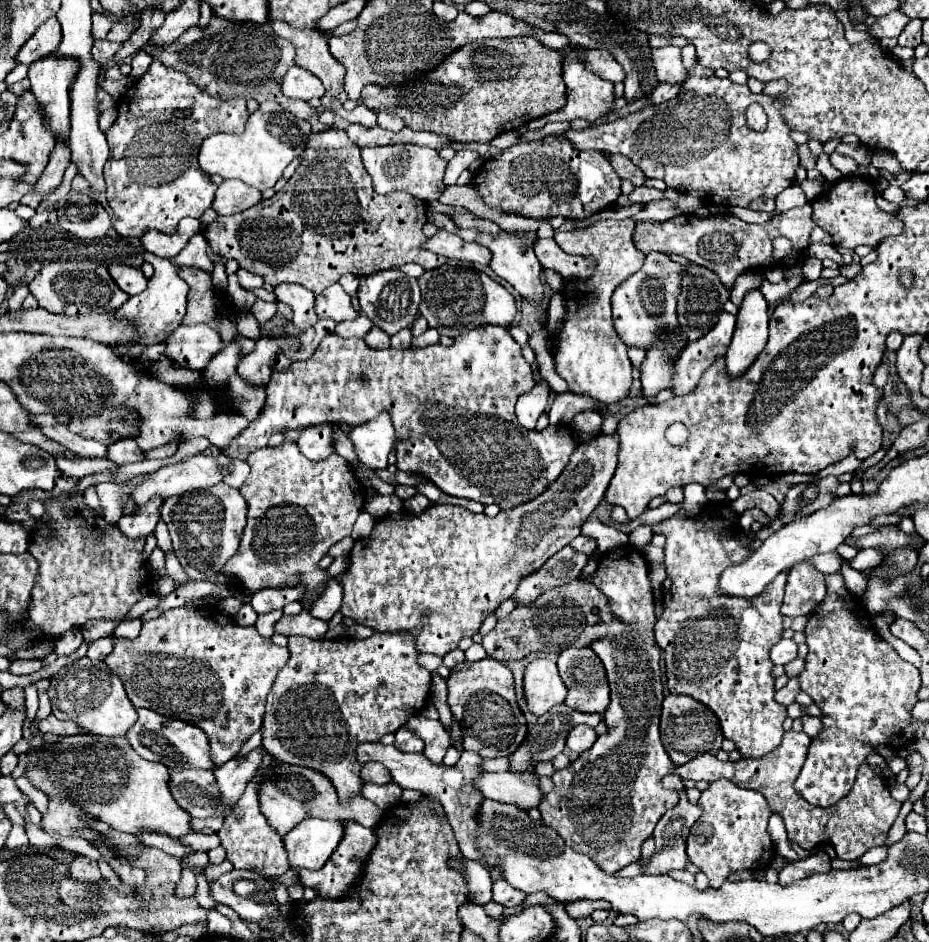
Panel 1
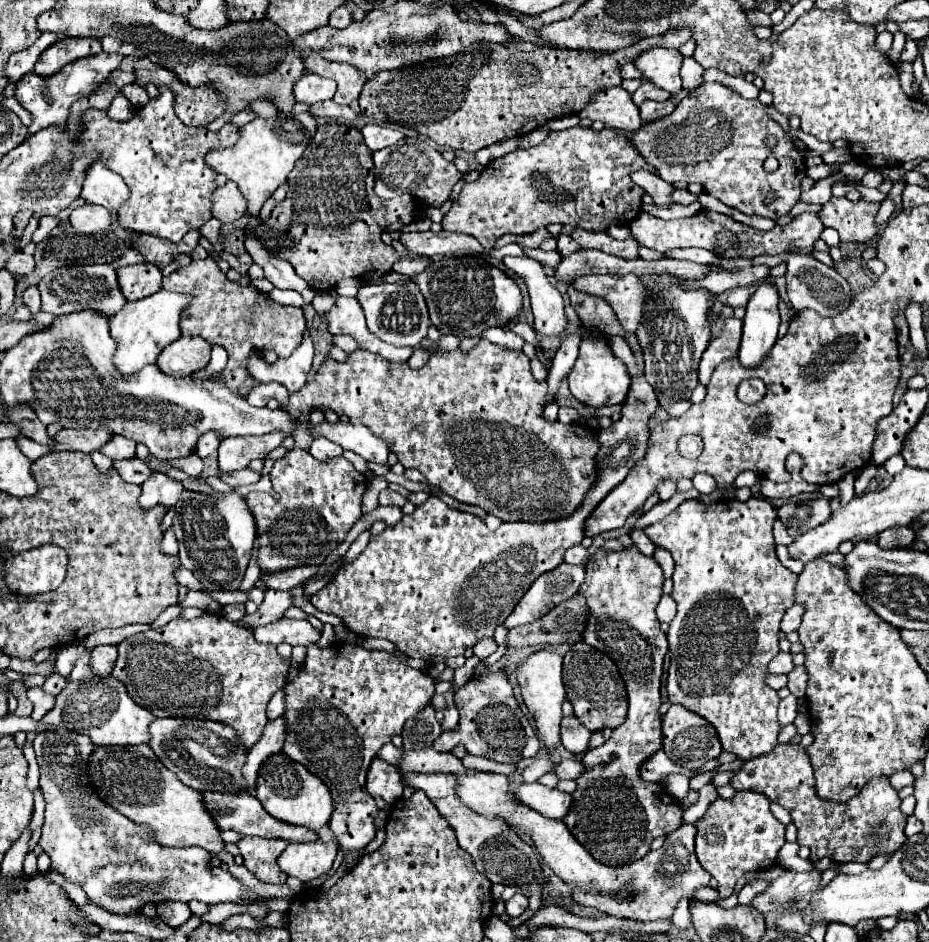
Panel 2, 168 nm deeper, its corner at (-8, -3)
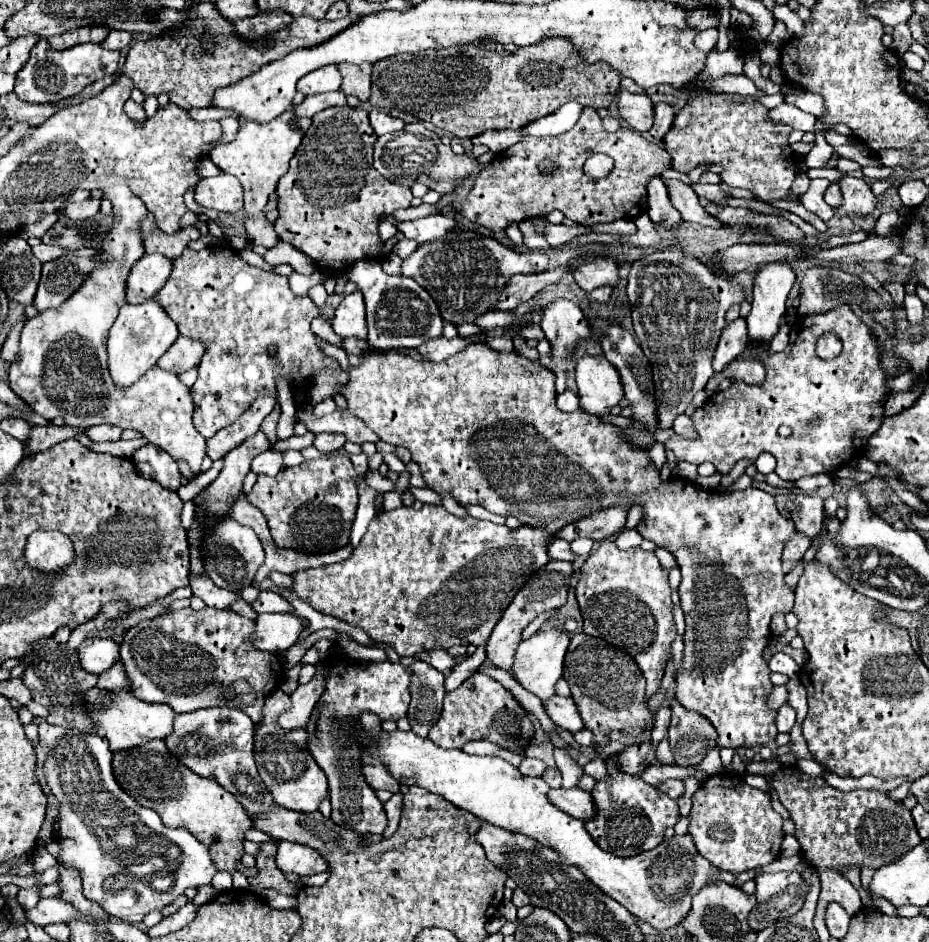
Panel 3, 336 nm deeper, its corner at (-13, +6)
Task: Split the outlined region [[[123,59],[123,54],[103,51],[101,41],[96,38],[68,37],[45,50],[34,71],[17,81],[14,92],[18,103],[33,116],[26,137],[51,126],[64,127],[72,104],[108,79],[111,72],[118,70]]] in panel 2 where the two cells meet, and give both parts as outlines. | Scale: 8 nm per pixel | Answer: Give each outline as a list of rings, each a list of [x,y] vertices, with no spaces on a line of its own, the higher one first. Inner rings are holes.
[[[68,37],[66,40],[49,47],[39,56],[34,72],[38,76],[49,78],[79,58],[99,54],[101,49],[101,41],[96,40],[96,38],[75,39]]]
[[[101,49],[99,54],[79,58],[49,78],[38,76],[34,71],[25,74],[16,83],[14,97],[33,116],[31,125],[27,127],[26,137],[33,136],[35,133],[51,126],[64,127],[72,104],[86,94],[90,94],[99,84],[108,79],[111,72],[118,70],[123,59],[123,54],[105,52]]]

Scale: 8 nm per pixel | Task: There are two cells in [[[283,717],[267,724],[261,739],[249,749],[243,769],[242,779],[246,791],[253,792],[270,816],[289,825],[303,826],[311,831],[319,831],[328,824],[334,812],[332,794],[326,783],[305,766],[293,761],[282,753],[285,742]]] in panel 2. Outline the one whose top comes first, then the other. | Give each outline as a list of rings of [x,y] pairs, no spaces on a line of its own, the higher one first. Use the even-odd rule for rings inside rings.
[[[278,717],[267,724],[261,739],[247,752],[247,758],[241,770],[246,791],[254,791],[261,765],[267,757],[282,752],[285,737],[283,717]]]
[[[282,752],[267,757],[263,762],[253,795],[259,799],[264,811],[270,816],[311,831],[319,831],[328,824],[334,812],[332,794],[326,783]]]

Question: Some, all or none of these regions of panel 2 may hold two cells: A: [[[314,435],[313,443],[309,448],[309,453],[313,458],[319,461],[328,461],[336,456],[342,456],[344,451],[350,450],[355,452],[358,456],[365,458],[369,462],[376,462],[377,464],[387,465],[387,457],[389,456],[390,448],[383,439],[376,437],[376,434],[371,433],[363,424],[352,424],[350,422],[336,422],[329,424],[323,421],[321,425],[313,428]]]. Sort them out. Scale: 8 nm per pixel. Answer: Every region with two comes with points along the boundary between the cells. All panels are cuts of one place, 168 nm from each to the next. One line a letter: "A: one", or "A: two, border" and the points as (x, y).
A: two, border (314, 436), (322, 435), (327, 437), (343, 451)

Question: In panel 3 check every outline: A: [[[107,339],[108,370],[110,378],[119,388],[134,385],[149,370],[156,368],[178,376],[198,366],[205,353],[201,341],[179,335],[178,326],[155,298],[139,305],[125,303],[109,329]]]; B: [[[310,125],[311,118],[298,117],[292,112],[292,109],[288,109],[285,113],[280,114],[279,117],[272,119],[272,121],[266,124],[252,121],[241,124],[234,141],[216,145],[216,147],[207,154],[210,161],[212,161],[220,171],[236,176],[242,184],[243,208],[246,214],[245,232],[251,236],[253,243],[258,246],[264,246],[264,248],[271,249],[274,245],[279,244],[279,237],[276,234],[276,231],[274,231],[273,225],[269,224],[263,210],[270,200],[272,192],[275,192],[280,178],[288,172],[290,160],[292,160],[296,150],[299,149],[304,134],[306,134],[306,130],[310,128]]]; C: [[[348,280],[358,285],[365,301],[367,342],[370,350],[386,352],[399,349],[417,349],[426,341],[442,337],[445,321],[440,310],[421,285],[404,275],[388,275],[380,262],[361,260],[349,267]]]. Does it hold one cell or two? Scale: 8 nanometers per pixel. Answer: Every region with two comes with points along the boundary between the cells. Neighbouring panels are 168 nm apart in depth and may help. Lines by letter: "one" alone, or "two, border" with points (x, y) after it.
A: two, border (179, 335), (159, 357), (156, 367)
B: one
C: one

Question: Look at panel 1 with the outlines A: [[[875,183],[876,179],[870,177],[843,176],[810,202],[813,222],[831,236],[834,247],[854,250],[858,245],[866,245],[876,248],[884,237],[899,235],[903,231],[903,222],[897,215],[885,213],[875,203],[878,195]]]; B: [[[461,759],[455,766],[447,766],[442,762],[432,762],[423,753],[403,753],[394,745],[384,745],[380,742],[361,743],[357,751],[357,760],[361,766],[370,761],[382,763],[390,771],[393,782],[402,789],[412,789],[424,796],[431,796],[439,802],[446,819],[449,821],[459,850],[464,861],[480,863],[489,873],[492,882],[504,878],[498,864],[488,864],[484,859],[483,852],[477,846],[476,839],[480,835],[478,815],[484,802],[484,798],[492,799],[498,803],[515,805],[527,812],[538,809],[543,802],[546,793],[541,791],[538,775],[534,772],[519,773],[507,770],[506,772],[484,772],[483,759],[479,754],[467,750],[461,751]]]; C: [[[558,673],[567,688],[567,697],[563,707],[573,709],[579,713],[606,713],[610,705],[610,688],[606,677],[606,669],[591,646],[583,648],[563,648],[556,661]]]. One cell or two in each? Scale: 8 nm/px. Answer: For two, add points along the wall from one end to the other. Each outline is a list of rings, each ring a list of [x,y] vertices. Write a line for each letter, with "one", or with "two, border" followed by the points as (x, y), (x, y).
A: one
B: two, border (484, 772), (474, 783), (484, 797)
C: one

